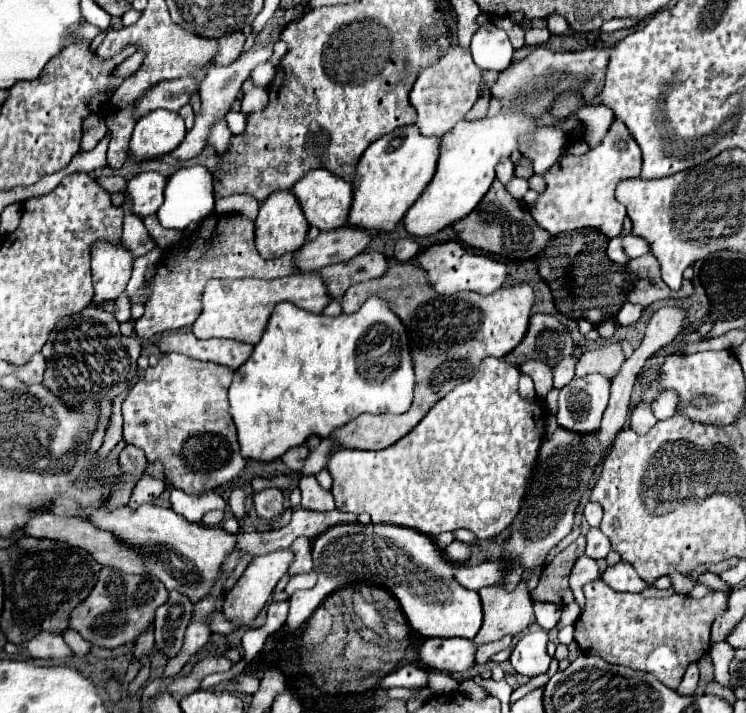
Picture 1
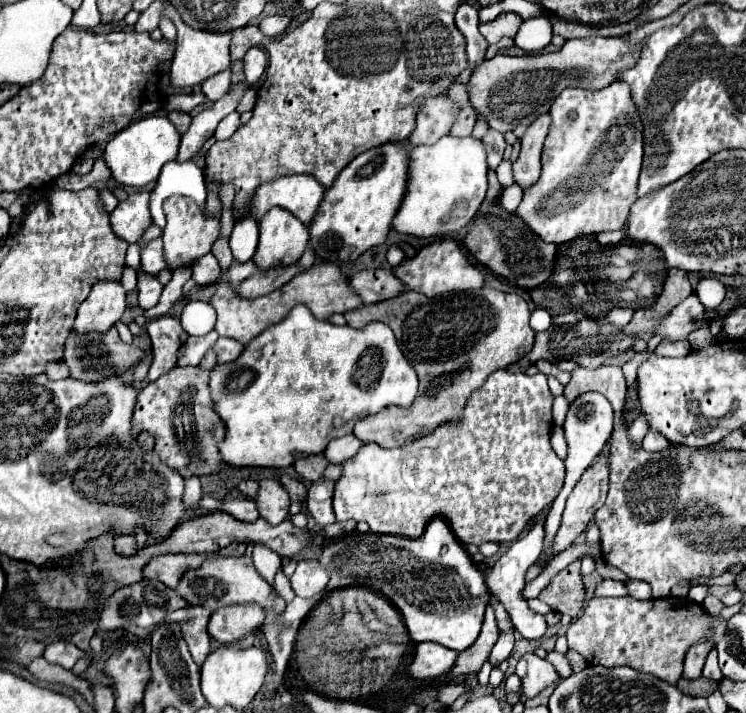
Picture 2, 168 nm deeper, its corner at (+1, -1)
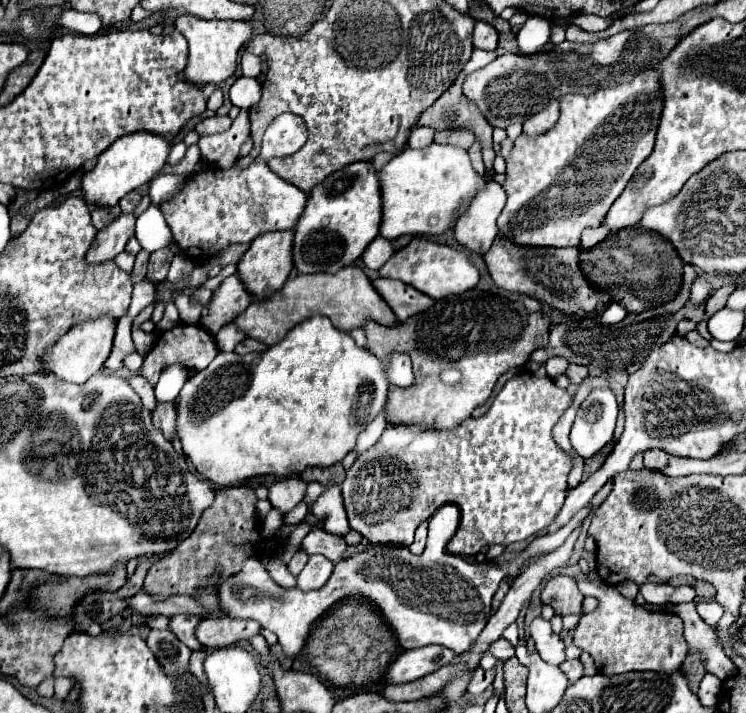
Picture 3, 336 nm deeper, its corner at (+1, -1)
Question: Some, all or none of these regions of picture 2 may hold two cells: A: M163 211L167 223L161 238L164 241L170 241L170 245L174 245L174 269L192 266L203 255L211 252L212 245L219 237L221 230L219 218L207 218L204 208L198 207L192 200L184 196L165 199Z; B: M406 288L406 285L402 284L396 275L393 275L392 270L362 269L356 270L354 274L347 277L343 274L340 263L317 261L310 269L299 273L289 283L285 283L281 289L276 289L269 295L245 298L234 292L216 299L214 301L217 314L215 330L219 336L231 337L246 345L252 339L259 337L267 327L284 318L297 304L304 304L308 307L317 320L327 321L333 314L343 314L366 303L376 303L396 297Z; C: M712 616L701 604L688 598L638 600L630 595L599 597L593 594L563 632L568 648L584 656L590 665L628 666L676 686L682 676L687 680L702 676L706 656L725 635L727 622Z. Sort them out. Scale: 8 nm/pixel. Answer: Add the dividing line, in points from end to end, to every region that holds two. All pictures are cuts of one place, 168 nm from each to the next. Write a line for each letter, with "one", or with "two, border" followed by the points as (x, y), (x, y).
A: one
B: two, border (348, 277), (347, 283), (363, 303)
C: two, border (713, 645), (709, 641), (698, 642), (693, 645), (686, 652), (683, 660), (683, 675)

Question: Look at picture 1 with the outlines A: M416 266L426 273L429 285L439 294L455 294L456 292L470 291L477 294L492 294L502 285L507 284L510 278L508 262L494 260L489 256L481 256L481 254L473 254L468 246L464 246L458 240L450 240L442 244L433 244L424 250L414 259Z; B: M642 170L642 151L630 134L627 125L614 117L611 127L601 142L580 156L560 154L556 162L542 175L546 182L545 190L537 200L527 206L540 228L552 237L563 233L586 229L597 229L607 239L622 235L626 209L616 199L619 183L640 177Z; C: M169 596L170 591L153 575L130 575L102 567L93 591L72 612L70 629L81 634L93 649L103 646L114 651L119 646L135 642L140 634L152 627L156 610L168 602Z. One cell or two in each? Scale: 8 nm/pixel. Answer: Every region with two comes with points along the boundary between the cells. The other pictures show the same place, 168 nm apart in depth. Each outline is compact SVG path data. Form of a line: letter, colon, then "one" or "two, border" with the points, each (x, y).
A: one
B: one
C: one

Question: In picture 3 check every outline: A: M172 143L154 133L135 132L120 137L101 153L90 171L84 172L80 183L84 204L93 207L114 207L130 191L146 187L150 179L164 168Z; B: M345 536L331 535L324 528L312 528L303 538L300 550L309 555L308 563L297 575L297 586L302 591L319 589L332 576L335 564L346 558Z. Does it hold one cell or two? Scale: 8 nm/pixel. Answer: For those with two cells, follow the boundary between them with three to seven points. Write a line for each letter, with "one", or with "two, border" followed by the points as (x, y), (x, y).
A: one
B: two, border (310, 556), (313, 553), (323, 554), (335, 563)

